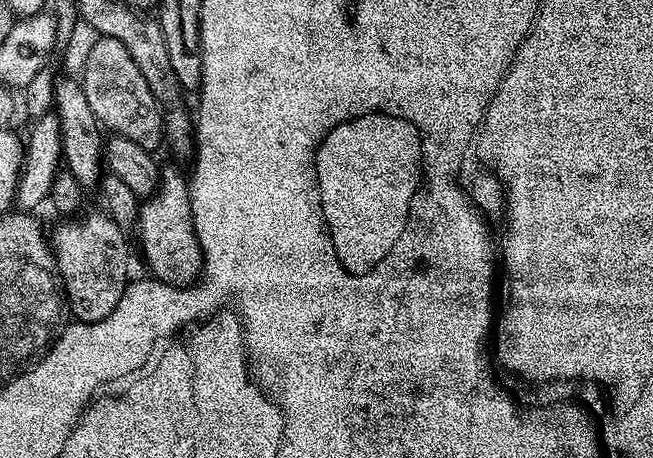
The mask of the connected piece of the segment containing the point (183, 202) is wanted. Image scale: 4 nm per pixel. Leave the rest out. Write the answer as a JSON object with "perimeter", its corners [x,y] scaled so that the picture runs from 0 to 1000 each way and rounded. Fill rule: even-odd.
{"perimeter":[[[270,367],[245,369],[245,400],[239,419],[222,434],[214,448],[214,465],[208,469],[205,509],[214,522],[214,550],[221,557],[221,576],[228,585],[231,609],[245,611],[250,620],[266,627],[266,631],[291,631],[319,620],[319,609],[311,600],[312,561],[306,531],[297,502],[297,476],[291,450],[291,415],[288,413],[289,386],[282,384]]]}

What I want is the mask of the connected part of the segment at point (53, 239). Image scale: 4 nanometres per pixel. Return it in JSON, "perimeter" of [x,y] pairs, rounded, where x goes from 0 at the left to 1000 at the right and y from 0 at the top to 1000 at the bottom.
{"perimeter":[[[158,459],[141,463],[136,472],[127,467],[115,476],[98,476],[90,483],[93,489],[77,507],[77,539],[81,559],[86,561],[86,587],[92,592],[92,618],[101,648],[101,672],[110,681],[118,701],[126,707],[142,707],[156,703],[181,668],[187,642],[194,633],[199,618],[196,603],[196,524],[191,500],[182,498],[165,465]]]}

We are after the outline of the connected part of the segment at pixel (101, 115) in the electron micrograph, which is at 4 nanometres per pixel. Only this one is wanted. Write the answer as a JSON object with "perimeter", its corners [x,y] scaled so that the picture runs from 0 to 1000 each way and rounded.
{"perimeter":[[[152,81],[123,164],[123,181],[150,269],[173,295],[191,299],[231,332],[250,312],[250,242],[224,170],[179,85]]]}

